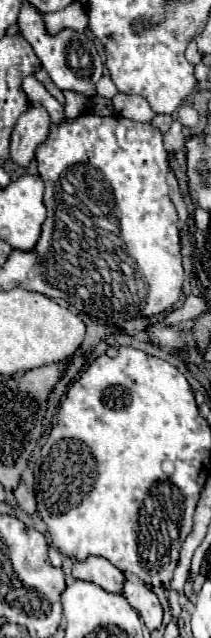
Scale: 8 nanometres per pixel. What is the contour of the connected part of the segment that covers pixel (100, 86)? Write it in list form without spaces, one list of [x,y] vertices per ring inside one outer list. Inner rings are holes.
[[[104,75],[96,85],[96,95],[112,99],[118,90],[109,76]]]

